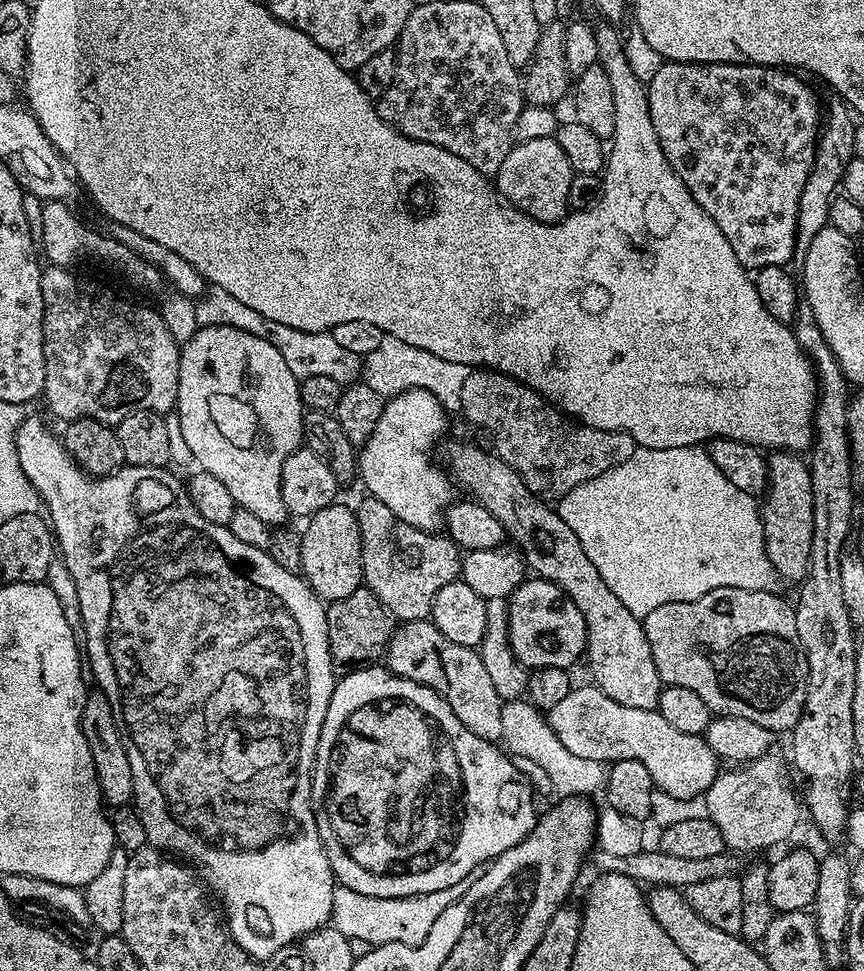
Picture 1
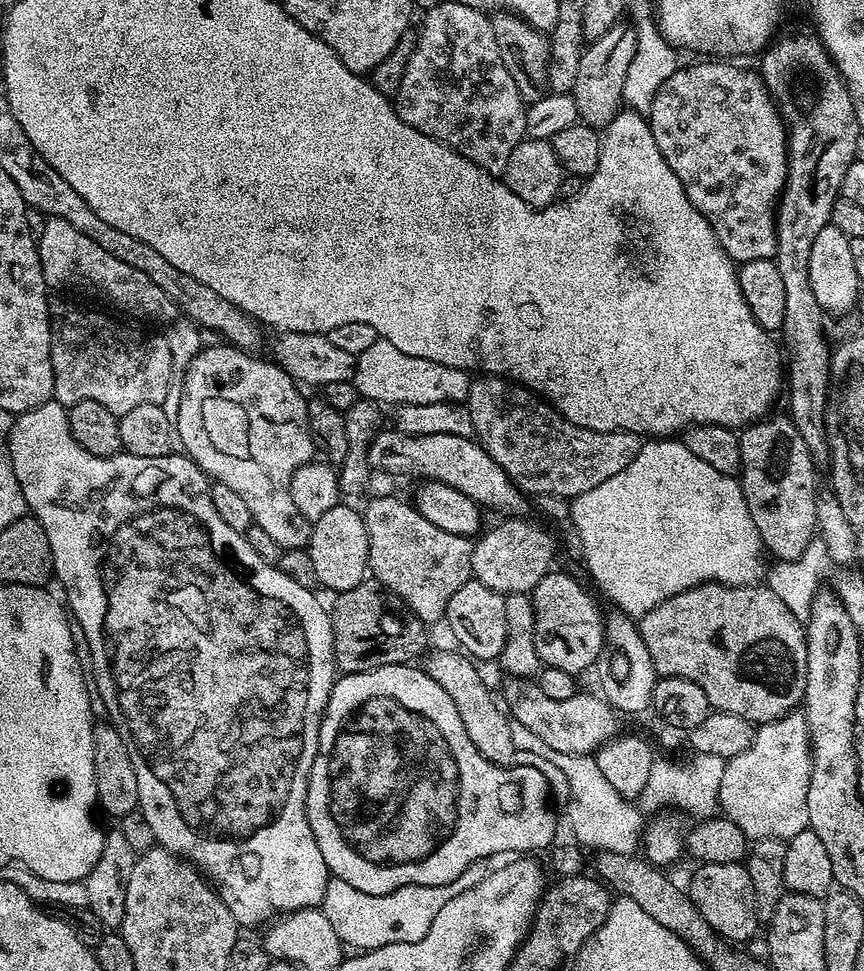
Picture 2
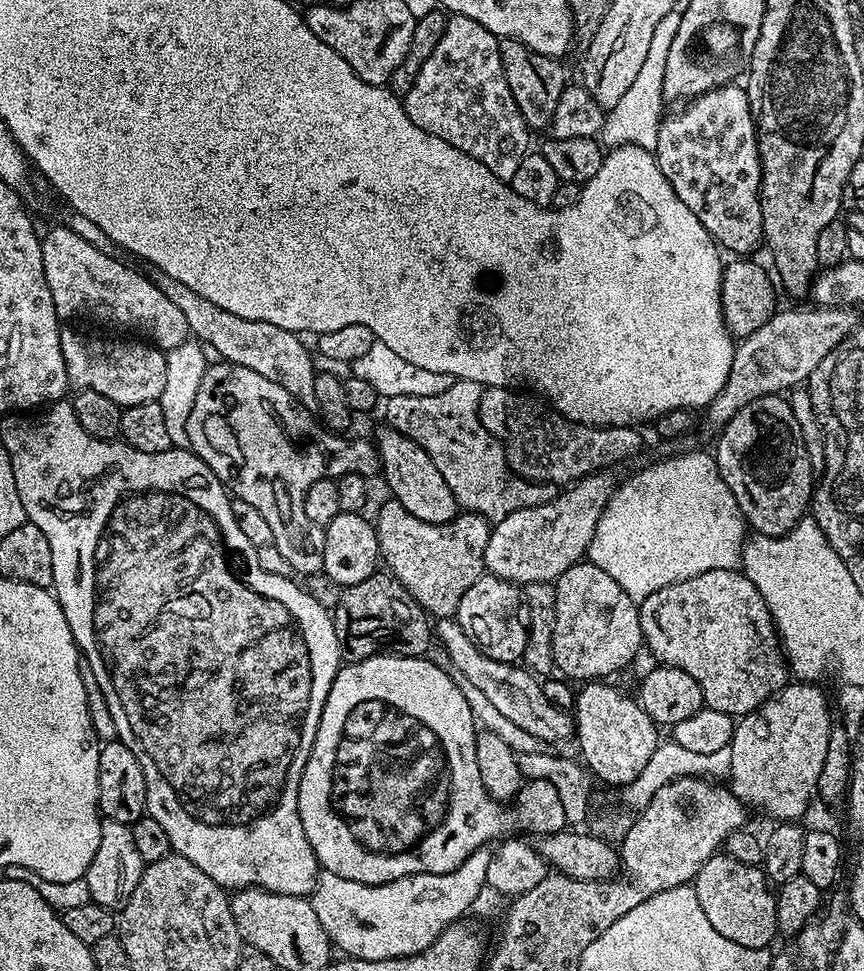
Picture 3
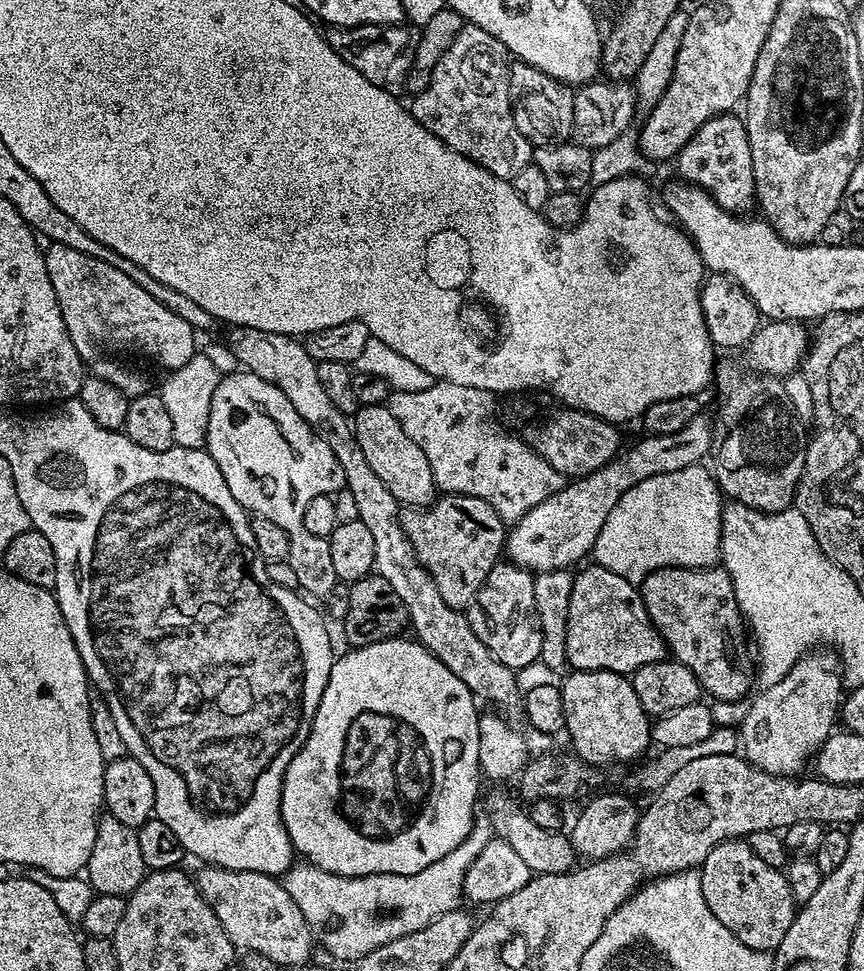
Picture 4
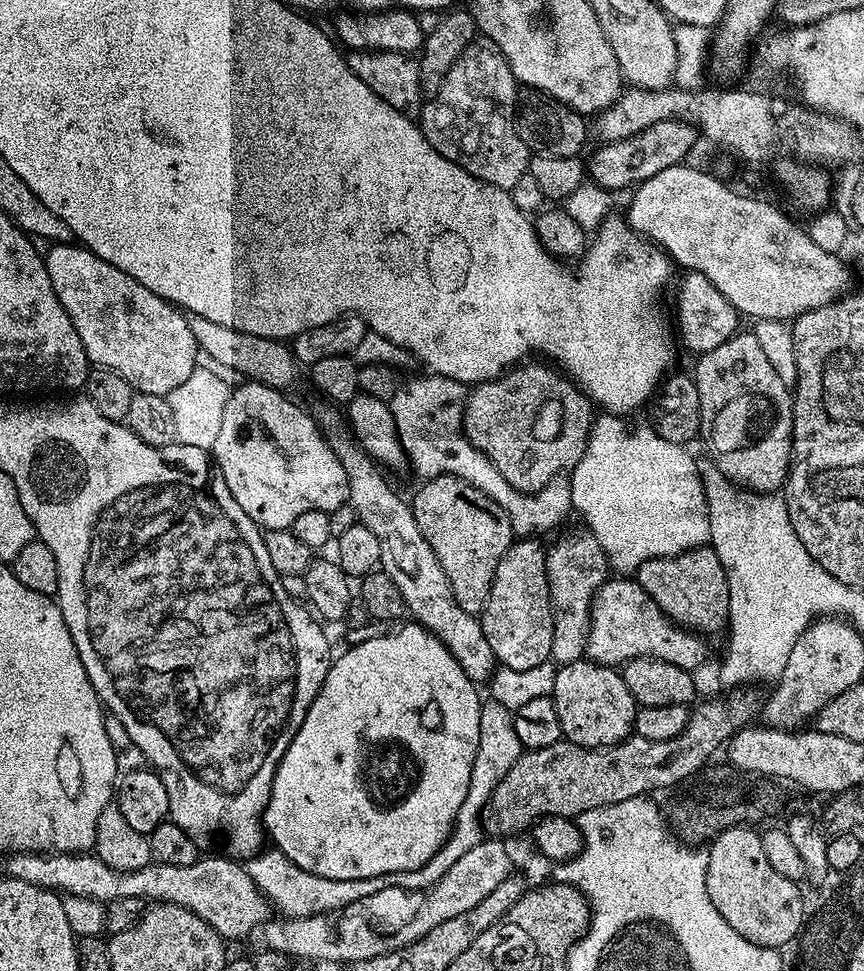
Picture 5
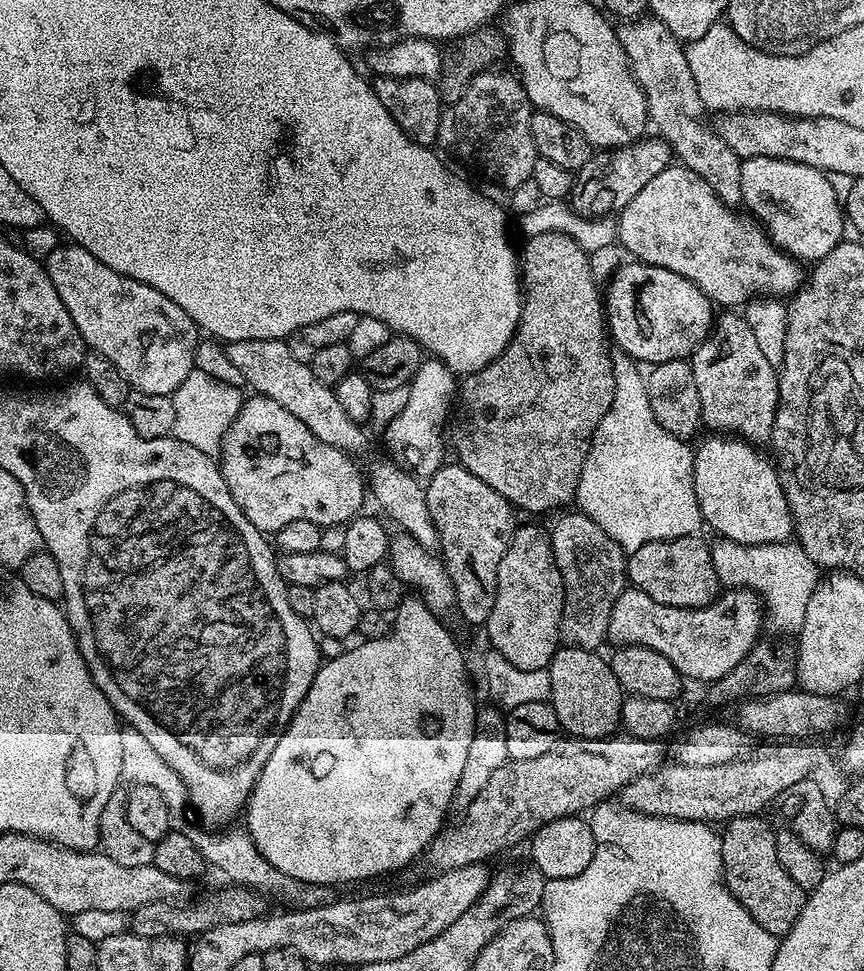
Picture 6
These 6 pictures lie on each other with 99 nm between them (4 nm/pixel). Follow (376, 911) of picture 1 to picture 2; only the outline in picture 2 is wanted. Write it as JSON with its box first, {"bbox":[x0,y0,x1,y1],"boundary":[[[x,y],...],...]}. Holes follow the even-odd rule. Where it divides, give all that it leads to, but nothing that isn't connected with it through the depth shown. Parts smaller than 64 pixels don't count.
{"bbox":[322,860,490,950],"boundary":[[[480,860],[471,864],[454,882],[442,886],[402,886],[390,894],[362,894],[362,890],[354,890],[350,882],[329,879],[324,895],[322,910],[326,918],[330,918],[330,926],[334,926],[334,934],[338,934],[341,945],[352,950],[381,948],[398,942],[418,942],[418,938],[426,938],[426,930],[430,930],[430,922],[434,922],[438,910],[450,902],[458,894],[470,890],[490,871],[488,860]]]}

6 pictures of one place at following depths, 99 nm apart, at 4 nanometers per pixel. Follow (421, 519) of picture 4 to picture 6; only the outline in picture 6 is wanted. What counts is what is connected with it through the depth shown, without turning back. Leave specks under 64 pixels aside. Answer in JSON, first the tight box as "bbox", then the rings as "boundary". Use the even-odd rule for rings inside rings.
{"bbox":[426,462,518,626],"boundary":[[[458,462],[448,463],[441,463],[427,477],[426,506],[430,506],[430,518],[434,518],[440,539],[439,551],[456,591],[455,607],[460,608],[466,623],[484,626],[490,618],[490,610],[494,610],[498,562],[502,562],[502,554],[506,554],[506,546],[510,546],[510,538],[518,527],[517,513],[512,503],[502,498],[498,490],[486,486],[482,478],[474,478],[474,474]]]}

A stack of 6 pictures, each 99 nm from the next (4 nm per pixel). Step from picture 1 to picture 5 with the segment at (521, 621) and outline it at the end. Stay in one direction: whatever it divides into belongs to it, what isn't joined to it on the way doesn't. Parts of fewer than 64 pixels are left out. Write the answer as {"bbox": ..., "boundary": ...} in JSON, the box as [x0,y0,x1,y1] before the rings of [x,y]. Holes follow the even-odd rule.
{"bbox":[587,578,708,673],"boundary":[[[609,578],[592,596],[588,610],[588,650],[587,659],[596,664],[609,666],[623,666],[634,658],[658,658],[662,662],[670,662],[674,666],[682,666],[682,670],[695,673],[696,667],[708,656],[708,648],[704,645],[705,637],[689,629],[675,624],[667,614],[661,610],[654,598],[642,590],[632,578]]]}

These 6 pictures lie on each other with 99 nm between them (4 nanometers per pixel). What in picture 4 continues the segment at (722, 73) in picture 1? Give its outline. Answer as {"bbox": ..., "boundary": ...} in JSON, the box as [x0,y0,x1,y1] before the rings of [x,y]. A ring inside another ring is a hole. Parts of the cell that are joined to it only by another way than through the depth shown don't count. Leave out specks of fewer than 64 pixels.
{"bbox":[674,114,756,213],"boundary":[[[725,114],[710,118],[682,146],[682,150],[674,158],[674,165],[680,171],[679,179],[687,182],[703,192],[708,192],[728,212],[747,213],[748,207],[753,207],[756,198],[756,183],[754,182],[754,166],[750,158],[750,138],[743,119],[736,114]]]}

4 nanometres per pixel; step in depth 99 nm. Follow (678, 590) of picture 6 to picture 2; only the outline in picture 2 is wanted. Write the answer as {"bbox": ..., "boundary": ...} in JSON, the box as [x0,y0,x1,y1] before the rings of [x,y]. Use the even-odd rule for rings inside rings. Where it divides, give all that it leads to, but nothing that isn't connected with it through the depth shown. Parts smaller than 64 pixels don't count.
{"bbox":[638,584,806,726],"boundary":[[[695,584],[690,590],[682,590],[670,598],[666,598],[666,602],[658,602],[658,606],[654,606],[646,615],[639,617],[638,627],[642,634],[642,642],[646,642],[646,650],[650,650],[650,658],[656,667],[657,677],[690,678],[690,682],[696,683],[706,693],[706,698],[715,711],[738,714],[738,718],[747,720],[753,726],[759,726],[787,716],[803,701],[804,691],[806,690],[804,624],[799,617],[792,613],[790,606],[786,606],[786,602],[782,602],[782,598],[778,598],[778,594],[774,594],[774,590],[770,590],[767,586],[747,584],[746,586],[732,588],[729,584]]]}

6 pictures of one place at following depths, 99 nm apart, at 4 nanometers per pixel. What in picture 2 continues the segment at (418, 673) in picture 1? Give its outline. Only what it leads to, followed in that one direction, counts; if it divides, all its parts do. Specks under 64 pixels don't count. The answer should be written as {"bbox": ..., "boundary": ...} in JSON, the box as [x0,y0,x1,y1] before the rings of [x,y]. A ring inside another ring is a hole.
{"bbox":[422,651,516,765],"boundary":[[[429,651],[428,661],[426,661],[426,656],[422,664],[424,672],[430,678],[434,678],[434,682],[438,682],[438,686],[442,686],[446,694],[450,694],[450,702],[458,706],[462,726],[466,726],[466,734],[470,734],[470,742],[474,742],[478,754],[482,754],[482,758],[495,764],[511,765],[516,752],[514,737],[510,735],[510,726],[513,721],[509,713],[498,703],[497,697],[495,700],[491,690],[484,685],[484,680],[480,677],[479,670],[476,669],[479,667],[463,651],[455,651]]]}

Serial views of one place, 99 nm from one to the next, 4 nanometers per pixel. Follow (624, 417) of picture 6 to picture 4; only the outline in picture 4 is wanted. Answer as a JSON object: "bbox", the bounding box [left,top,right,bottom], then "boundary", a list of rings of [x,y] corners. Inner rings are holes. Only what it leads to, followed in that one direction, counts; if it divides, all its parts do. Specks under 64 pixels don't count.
{"bbox":[595,463,725,585],"boundary":[[[703,463],[646,478],[622,494],[614,510],[610,510],[606,526],[602,526],[596,539],[595,563],[601,564],[606,570],[614,570],[614,574],[635,585],[659,568],[711,568],[720,560],[725,503],[715,475]]]}

